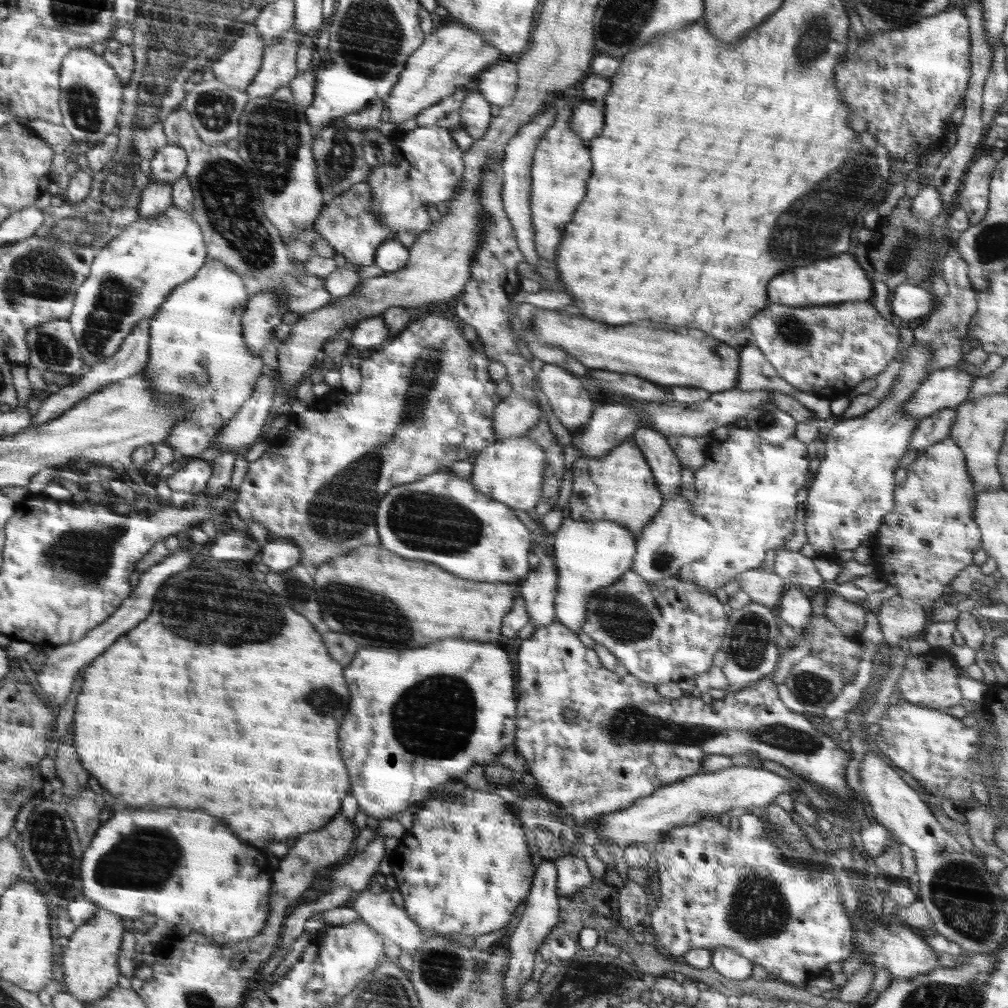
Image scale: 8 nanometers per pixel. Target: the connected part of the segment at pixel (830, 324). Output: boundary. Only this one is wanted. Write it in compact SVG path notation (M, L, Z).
M872 300L813 307L770 303L768 308L753 315L750 323L753 343L765 354L780 378L792 383L799 391L829 399L853 395L857 384L874 379L888 364L898 361L900 330L901 327L896 320L887 321L878 313Z

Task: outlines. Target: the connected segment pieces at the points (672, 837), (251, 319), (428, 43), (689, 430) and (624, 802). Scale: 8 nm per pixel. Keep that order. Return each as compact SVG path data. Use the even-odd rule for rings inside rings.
M751 813L740 816L740 828L734 831L731 828L722 826L717 818L702 820L694 825L678 826L669 831L666 836L654 844L652 853L655 854L657 864L657 886L659 888L659 898L656 899L656 908L651 912L651 926L654 929L654 936L658 947L667 956L674 959L682 959L683 955L693 948L712 949L717 946L725 946L736 951L744 958L750 960L754 965L760 965L767 974L776 974L778 980L785 983L791 983L795 986L805 985L807 981L823 976L824 970L832 962L844 963L850 959L853 952L853 927L852 919L847 914L840 892L838 891L838 879L832 874L832 867L822 857L820 861L820 870L812 871L809 869L795 869L786 863L782 853L774 842L770 841L771 830L762 818L754 816Z
M260 292L252 296L252 300L248 302L247 312L243 313L243 338L248 344L250 350L259 357L264 352L264 346L272 340L272 328L280 324L280 302L274 298L270 292Z
M452 21L431 32L424 44L411 54L398 84L386 98L386 121L397 128L399 122L416 118L429 106L450 97L460 86L470 83L474 74L499 62L500 56L499 47L492 46L478 30L470 30L463 22Z
M736 388L724 390L711 395L702 402L696 404L680 404L672 402L666 404L661 402L635 401L627 404L597 404L589 418L588 424L581 428L580 432L572 434L574 446L578 446L583 452L581 458L602 458L611 448L633 437L635 430L641 426L651 426L656 432L668 438L674 436L697 437L707 435L720 426L735 423L746 416L759 404L771 400L768 391L744 392Z
M556 622L536 628L528 639L522 640L517 657L514 745L542 788L544 798L566 810L574 819L576 829L583 829L587 820L598 815L628 808L635 800L650 796L661 786L703 772L701 766L708 755L756 754L760 762L779 763L820 785L840 798L842 808L849 813L848 806L856 802L856 795L845 777L852 754L838 747L828 735L818 732L804 714L788 710L779 699L772 678L764 676L754 687L726 693L723 699L713 700L712 704L705 704L700 696L682 696L672 702L660 697L656 686L650 682L632 674L620 677L612 673L600 664L599 656L591 646L585 645L578 635ZM566 709L576 713L572 722L562 718Z

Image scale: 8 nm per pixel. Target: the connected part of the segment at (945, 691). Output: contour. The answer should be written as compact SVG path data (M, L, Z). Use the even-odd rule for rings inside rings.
M933 648L922 656L906 657L906 666L901 672L896 685L899 696L908 703L945 711L956 705L961 705L962 696L958 685L958 674L955 661L949 649Z

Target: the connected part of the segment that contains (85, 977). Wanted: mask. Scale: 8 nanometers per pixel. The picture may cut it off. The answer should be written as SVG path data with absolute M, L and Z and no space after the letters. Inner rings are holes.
M97 907L96 914L86 923L76 927L62 956L63 979L66 990L80 1002L96 1002L104 998L118 984L118 960L126 930L121 916Z

